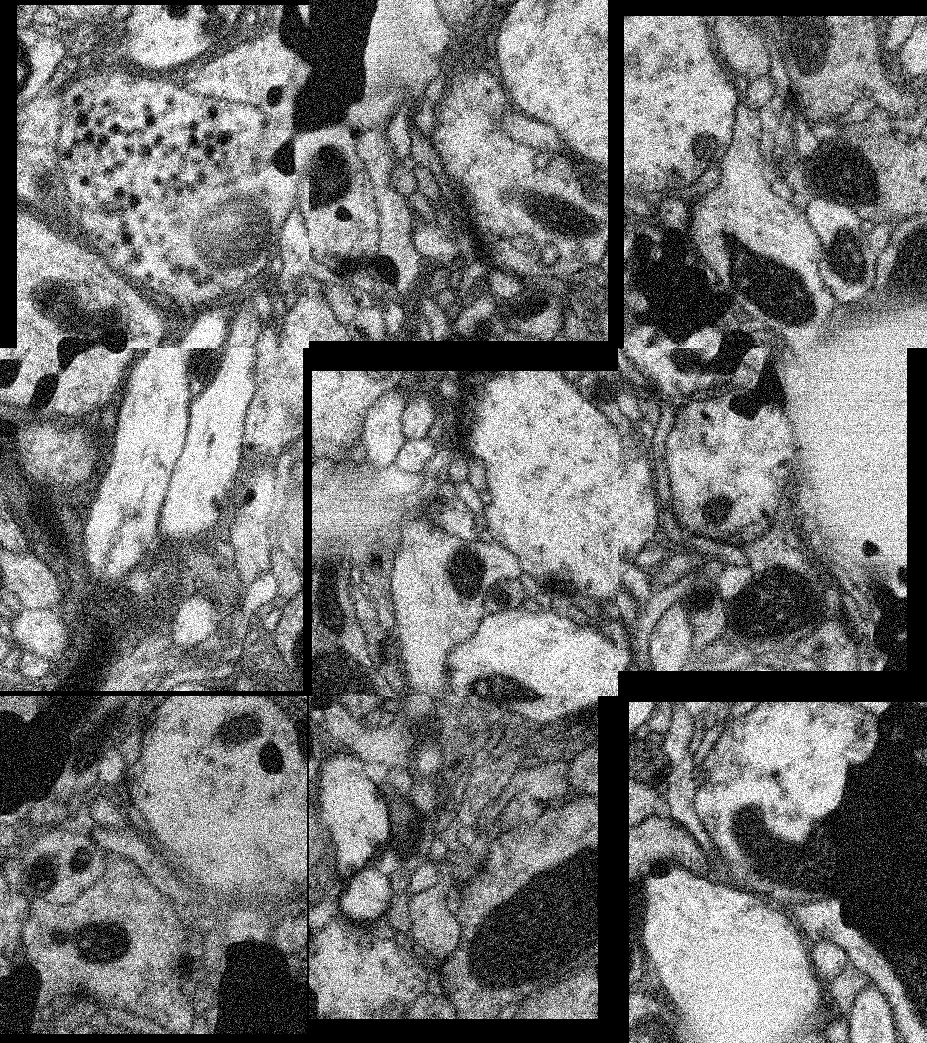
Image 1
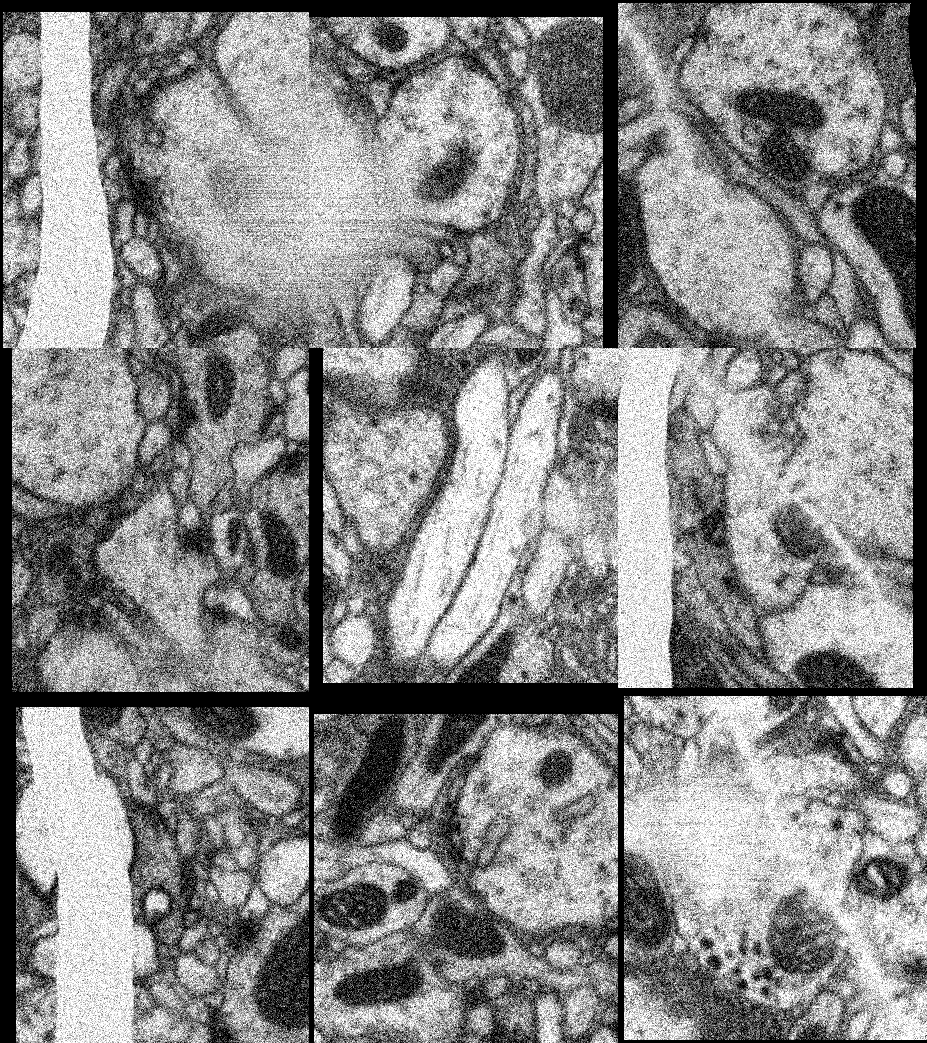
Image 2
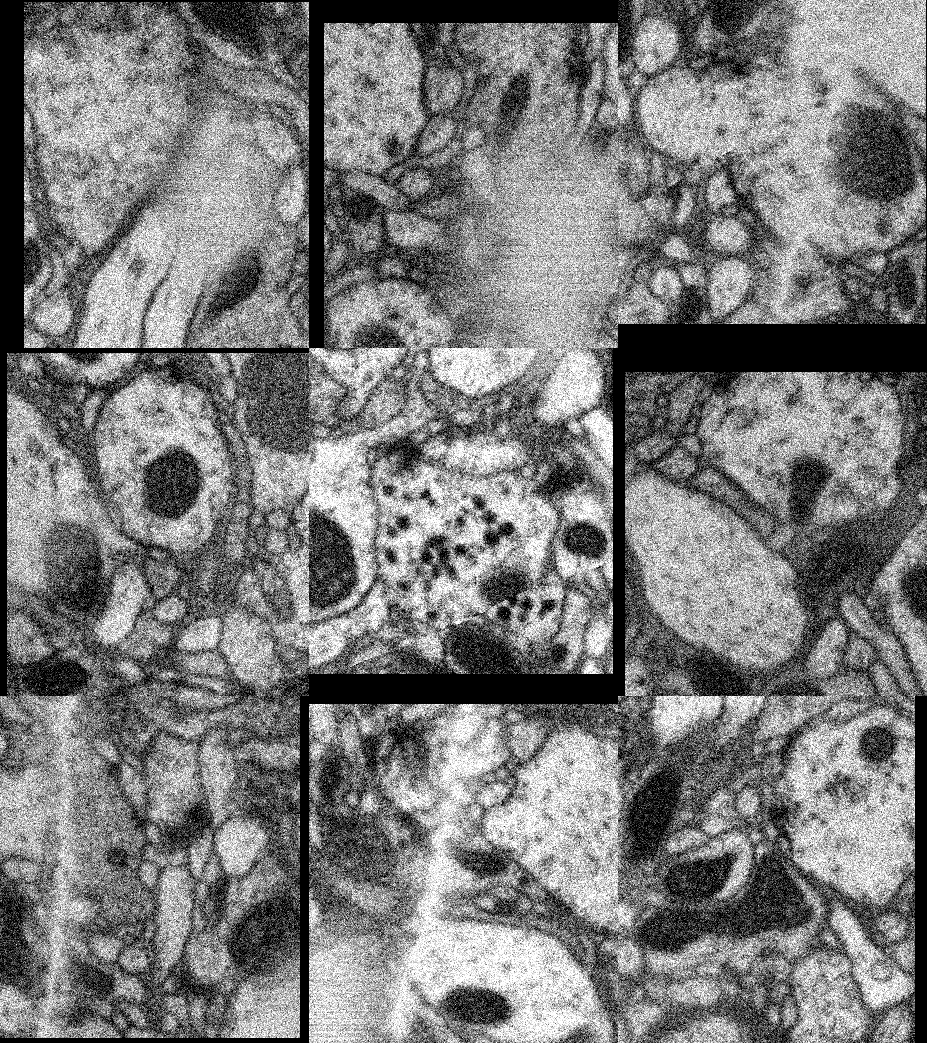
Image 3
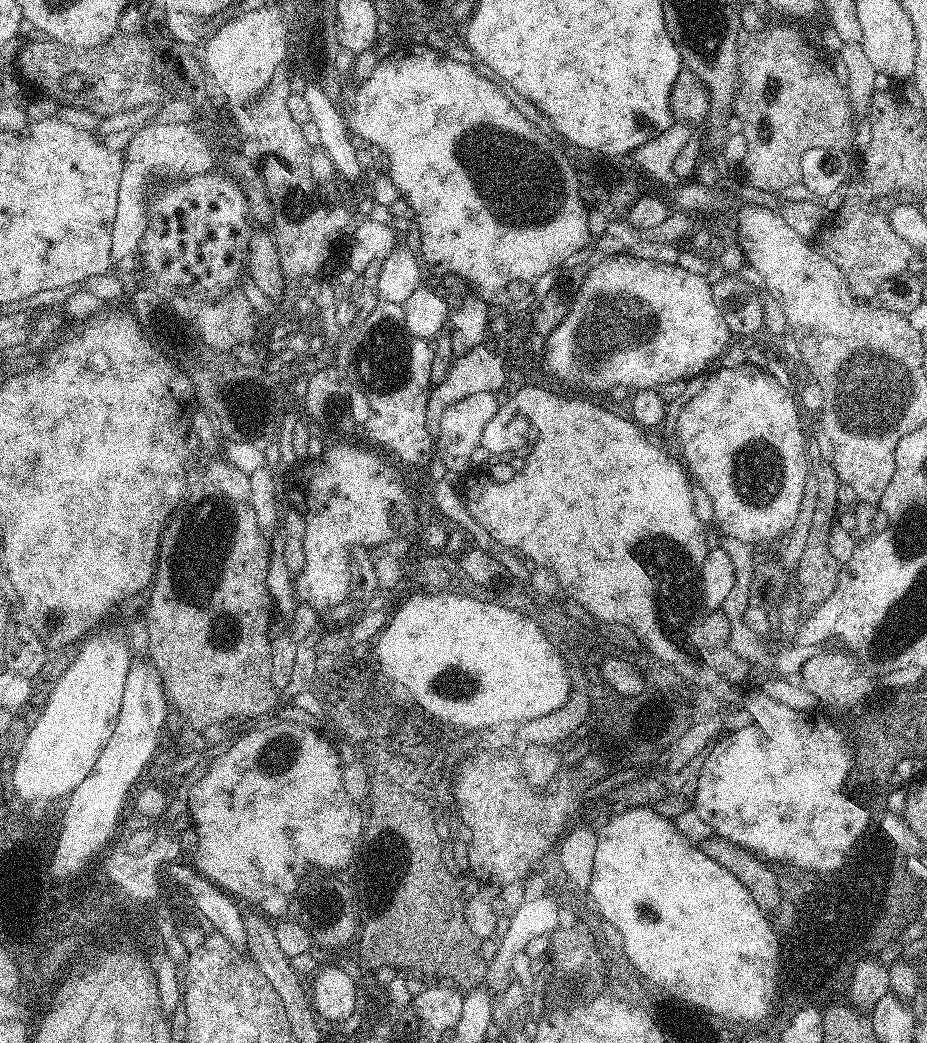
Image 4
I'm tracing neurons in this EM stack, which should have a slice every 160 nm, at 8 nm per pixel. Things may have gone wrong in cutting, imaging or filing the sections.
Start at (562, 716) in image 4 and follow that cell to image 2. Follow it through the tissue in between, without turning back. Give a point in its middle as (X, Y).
(191, 768)

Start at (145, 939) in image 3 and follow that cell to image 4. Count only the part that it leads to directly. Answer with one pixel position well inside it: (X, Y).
(439, 1008)

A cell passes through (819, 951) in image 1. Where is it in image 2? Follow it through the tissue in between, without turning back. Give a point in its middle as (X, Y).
(814, 262)

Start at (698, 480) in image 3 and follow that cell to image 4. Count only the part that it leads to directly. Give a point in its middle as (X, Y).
(756, 876)

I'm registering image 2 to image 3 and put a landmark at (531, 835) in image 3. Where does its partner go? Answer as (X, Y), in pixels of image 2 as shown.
(832, 484)

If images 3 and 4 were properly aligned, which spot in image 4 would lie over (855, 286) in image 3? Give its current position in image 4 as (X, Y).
(515, 315)

